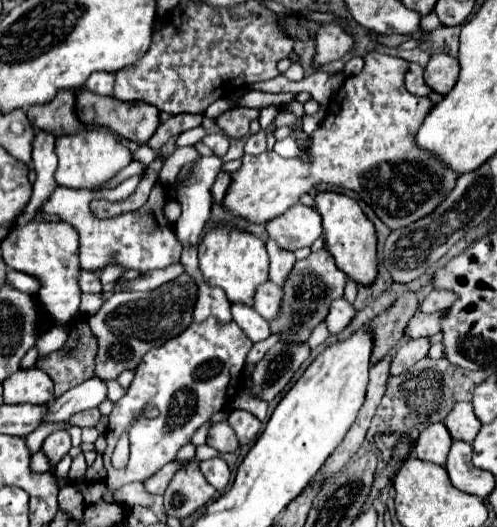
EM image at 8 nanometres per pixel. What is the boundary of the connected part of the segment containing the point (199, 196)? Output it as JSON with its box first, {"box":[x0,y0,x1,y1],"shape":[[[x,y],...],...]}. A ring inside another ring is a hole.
{"box":[175,157,223,245],"shape":[[[201,157],[195,163],[189,185],[183,185],[179,189],[177,201],[181,203],[183,213],[175,223],[175,233],[181,245],[199,245],[199,235],[211,215],[211,185],[215,183],[221,165],[223,163],[219,157]]]}

